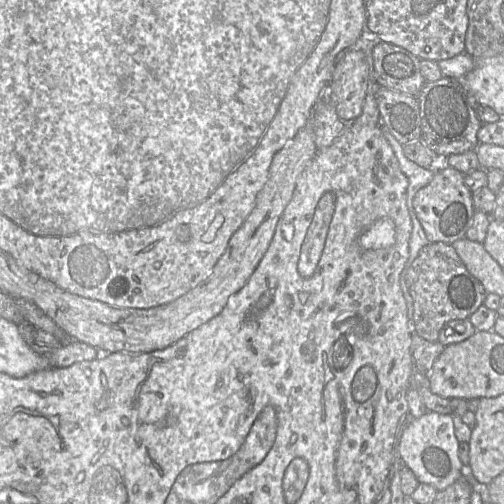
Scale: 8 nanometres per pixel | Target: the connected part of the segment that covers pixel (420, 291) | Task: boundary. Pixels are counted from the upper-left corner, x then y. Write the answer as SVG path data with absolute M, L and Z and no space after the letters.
M435 242L424 246L406 272L413 298L413 332L425 340L438 341L442 327L453 320L464 320L481 306L487 292L469 273L451 244Z

